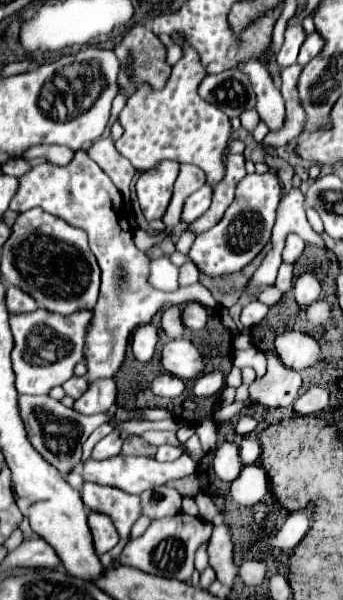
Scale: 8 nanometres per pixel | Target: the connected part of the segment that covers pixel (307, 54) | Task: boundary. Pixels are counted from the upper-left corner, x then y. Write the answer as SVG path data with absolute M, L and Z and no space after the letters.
M312 32L308 38L306 38L306 42L302 44L302 48L300 48L300 56L298 56L298 64L308 64L314 56L318 56L320 52L322 52L322 48L324 48L324 38L322 36L318 36L318 32Z

